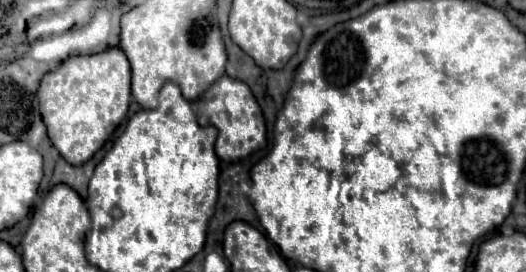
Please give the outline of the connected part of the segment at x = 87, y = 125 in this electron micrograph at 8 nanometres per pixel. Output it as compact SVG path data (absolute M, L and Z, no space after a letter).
M119 47L97 55L69 57L41 79L39 109L51 143L71 165L87 163L121 125L131 99L131 69Z

